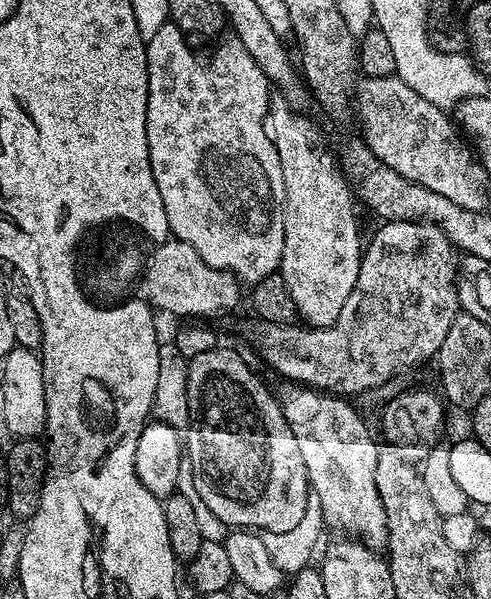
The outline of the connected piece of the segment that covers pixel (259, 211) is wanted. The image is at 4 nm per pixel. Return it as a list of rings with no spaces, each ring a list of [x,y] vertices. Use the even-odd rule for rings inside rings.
[[[172,22],[163,25],[155,33],[155,38],[151,38],[146,43],[147,82],[149,83],[149,101],[147,102],[149,161],[155,178],[155,186],[159,190],[159,198],[163,198],[163,210],[167,214],[172,239],[187,242],[187,246],[192,246],[195,249],[195,254],[199,254],[199,258],[203,258],[203,262],[207,262],[207,266],[211,266],[215,270],[229,272],[237,277],[242,285],[252,286],[280,269],[283,238],[285,237],[283,166],[279,166],[279,154],[275,150],[271,138],[267,138],[267,130],[265,129],[265,116],[269,113],[271,85],[263,74],[259,62],[255,62],[255,58],[251,58],[251,54],[247,54],[240,38],[232,34],[225,34],[216,41],[216,44],[217,49],[210,56],[196,56],[192,48],[194,45],[190,43],[185,33],[179,31],[177,25]]]

